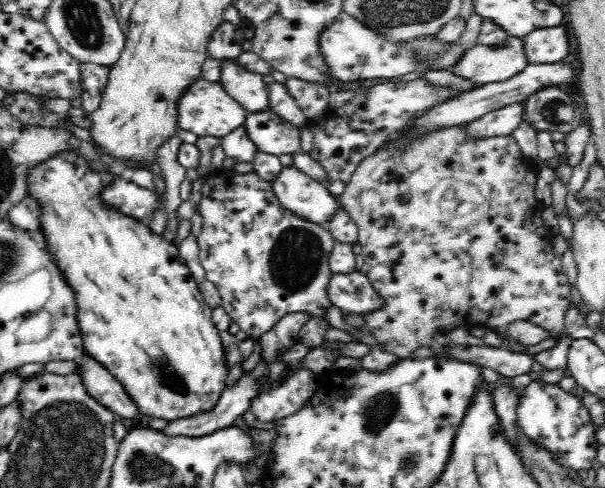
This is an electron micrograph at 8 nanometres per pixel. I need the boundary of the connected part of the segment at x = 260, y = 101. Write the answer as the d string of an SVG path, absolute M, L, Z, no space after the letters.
M221 58L220 84L247 114L269 107L267 84L263 76L249 71L237 58Z

